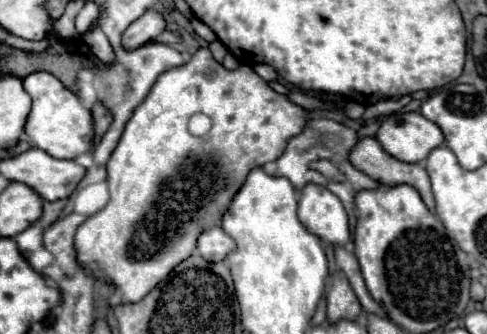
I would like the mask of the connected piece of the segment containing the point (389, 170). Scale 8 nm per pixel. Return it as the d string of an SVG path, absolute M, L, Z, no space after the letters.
M364 137L354 147L354 153L350 153L350 161L354 167L364 171L366 175L374 177L382 185L412 185L424 205L434 213L434 195L430 187L430 177L422 163L404 163L386 153L376 139Z

